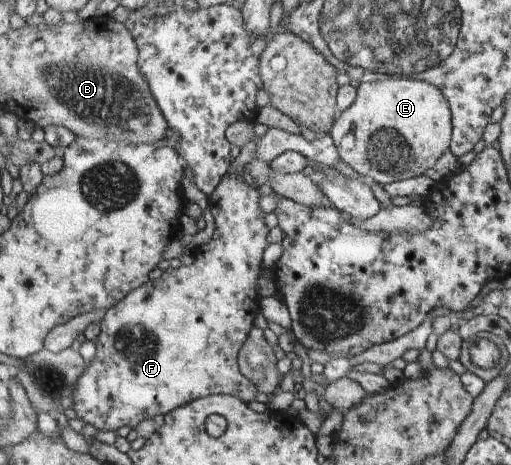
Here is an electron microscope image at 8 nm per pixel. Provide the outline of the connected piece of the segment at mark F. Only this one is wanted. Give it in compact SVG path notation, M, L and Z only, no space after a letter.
M226 174L214 190L214 193L208 197L208 208L215 224L212 239L197 249L191 249L194 254L194 261L189 266L180 266L179 268L168 267L160 278L147 281L144 285L134 289L120 303L117 303L105 312L104 317L100 321L101 332L95 340L95 356L91 359L86 371L84 371L84 375L80 377L80 381L76 385L76 391L74 391L73 410L75 410L77 418L82 419L86 424L94 425L100 431L116 432L120 427L136 429L144 419L152 419L156 415L165 416L180 406L188 405L198 398L208 397L209 395L228 394L239 397L246 403L256 401L259 389L242 373L239 367L239 353L254 327L254 321L256 321L258 313L261 312L258 279L263 267L262 257L264 257L264 251L270 245L268 243L268 232L270 229L264 223L266 213L260 207L260 197L258 188L254 187L254 185L248 185L241 175Z

